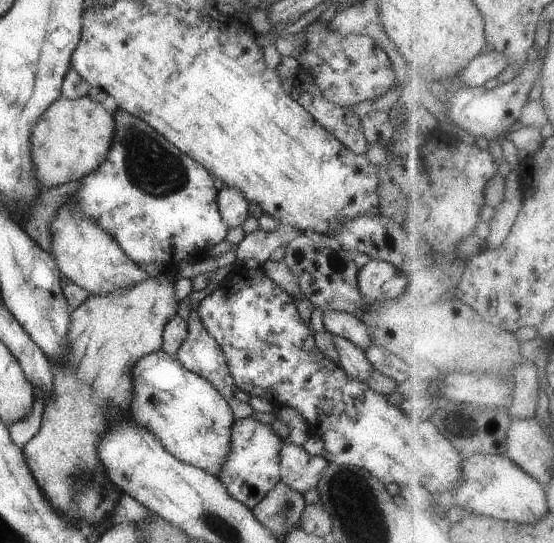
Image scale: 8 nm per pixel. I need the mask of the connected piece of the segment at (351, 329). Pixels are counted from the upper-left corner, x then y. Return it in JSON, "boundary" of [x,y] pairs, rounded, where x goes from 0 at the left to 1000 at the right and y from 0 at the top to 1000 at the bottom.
{"boundary":[[[585,571],[581,575],[581,589],[585,604],[597,617],[625,622],[635,634],[643,634],[653,646],[661,645],[671,630],[668,630],[668,604],[661,597],[653,597],[643,582],[603,571]]]}

